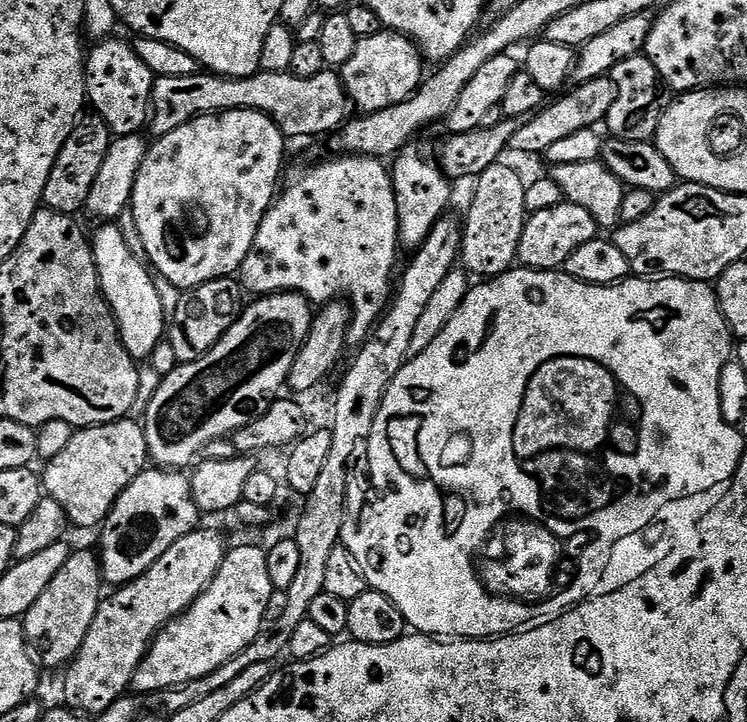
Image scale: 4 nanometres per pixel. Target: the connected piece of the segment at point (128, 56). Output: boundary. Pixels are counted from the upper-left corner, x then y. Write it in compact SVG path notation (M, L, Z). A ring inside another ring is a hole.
M109 38L91 45L84 65L84 87L91 111L106 122L113 137L135 136L148 123L154 75L127 40Z

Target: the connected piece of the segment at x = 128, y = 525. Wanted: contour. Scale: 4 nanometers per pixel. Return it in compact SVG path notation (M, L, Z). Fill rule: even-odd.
M159 466L139 472L116 500L100 532L100 571L112 586L123 586L137 580L178 538L197 531L202 513L192 493L192 481L183 471L165 470Z

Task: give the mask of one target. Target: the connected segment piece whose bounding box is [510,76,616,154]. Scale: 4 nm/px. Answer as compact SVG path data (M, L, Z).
M599 76L597 80L575 85L571 90L573 92L565 91L565 96L554 101L549 108L541 107L535 115L521 123L510 145L513 153L516 151L543 154L547 148L554 146L554 142L567 138L569 134L574 134L577 130L596 128L599 120L600 123L607 121L610 102L614 102L616 97L616 89L613 88L608 76Z

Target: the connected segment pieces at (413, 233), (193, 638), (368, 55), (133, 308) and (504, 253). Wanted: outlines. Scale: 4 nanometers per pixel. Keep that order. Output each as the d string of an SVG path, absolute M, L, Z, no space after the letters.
M415 146L403 148L395 157L391 165L390 175L392 178L392 189L396 195L396 205L398 206L398 222L400 223L400 243L405 249L415 250L426 242L433 226L440 221L440 217L449 211L448 203L452 200L453 181L445 176L443 168L435 159L427 160Z
M240 544L237 548L229 547L225 551L222 566L218 574L214 574L210 586L206 586L203 594L184 613L157 632L144 656L144 661L134 674L132 688L137 693L147 694L183 686L186 682L194 682L194 678L206 678L206 674L218 670L222 662L230 662L230 658L242 654L242 650L246 650L246 646L250 646L250 642L258 638L266 623L264 615L274 591L270 582L270 570L266 570L267 561L268 553L263 547L255 548L252 544Z
M382 30L373 36L359 37L354 54L350 54L350 62L346 62L339 73L344 80L351 107L363 114L386 110L386 106L394 106L410 98L425 79L424 67L425 61L413 40L401 32Z
M104 222L99 227L93 236L91 233L90 243L100 278L100 289L114 314L126 350L133 360L147 361L166 336L166 315L162 308L162 298L159 297L149 265L141 259L137 249L128 244L121 225Z
M497 162L475 177L472 205L463 217L464 246L460 249L463 267L481 278L501 276L517 263L518 246L526 219L526 180L510 165Z

